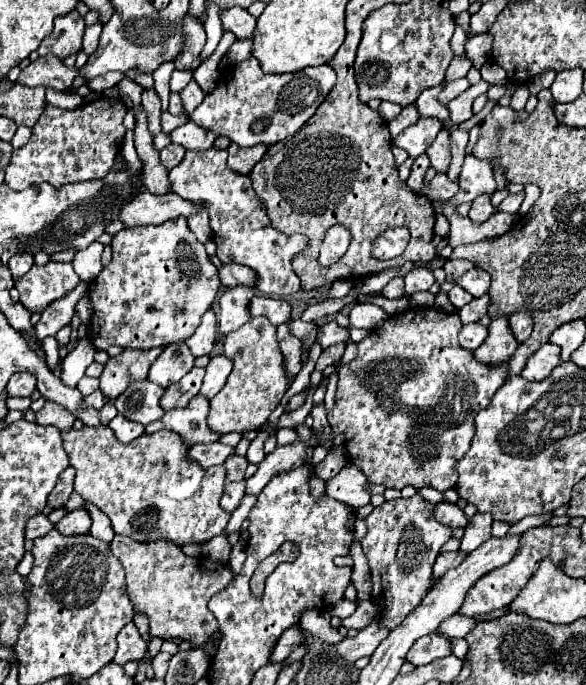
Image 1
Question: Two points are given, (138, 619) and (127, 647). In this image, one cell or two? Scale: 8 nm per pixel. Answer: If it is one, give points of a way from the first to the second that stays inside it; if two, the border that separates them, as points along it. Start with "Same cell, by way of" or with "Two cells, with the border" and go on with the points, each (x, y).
Two cells, with the border (133, 622), (136, 624), (139, 634), (142, 636), (143, 640), (146, 642), (148, 647)

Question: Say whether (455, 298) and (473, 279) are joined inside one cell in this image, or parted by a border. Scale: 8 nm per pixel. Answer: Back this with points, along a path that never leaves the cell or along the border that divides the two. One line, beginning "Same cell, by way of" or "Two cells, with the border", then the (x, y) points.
Two cells, with the border (458, 283), (460, 286), (462, 286), (462, 288), (464, 288), (464, 290), (466, 290), (466, 292), (469, 292), (473, 297)

